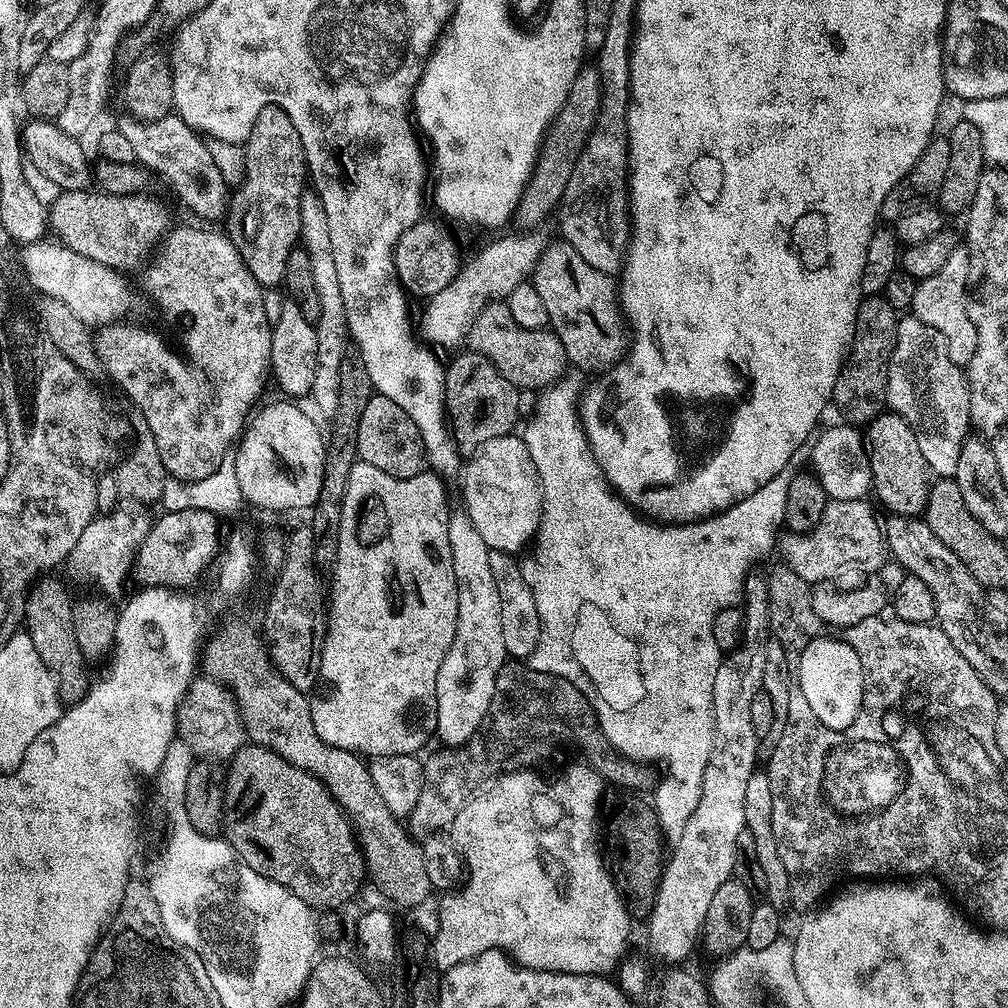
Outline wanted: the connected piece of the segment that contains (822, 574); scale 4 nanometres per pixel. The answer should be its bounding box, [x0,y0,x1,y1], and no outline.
[784,500,886,588]

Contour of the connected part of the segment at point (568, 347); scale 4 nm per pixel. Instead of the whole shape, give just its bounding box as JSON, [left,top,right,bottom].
[530,242,630,374]

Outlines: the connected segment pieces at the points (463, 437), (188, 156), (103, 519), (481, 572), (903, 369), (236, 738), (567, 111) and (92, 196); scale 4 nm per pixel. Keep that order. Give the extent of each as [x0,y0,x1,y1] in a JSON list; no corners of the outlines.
[[444,350,521,454],[114,114,230,222],[76,498,154,594],[436,511,509,746],[886,314,970,478],[176,674,246,762],[515,66,602,229],[50,190,170,274]]

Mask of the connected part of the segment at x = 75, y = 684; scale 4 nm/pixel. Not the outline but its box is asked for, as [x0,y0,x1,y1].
[22,574,90,702]

